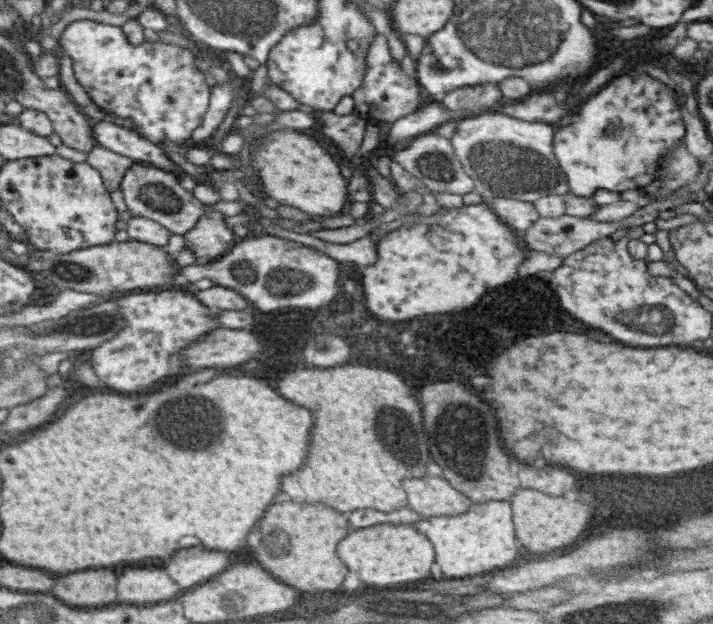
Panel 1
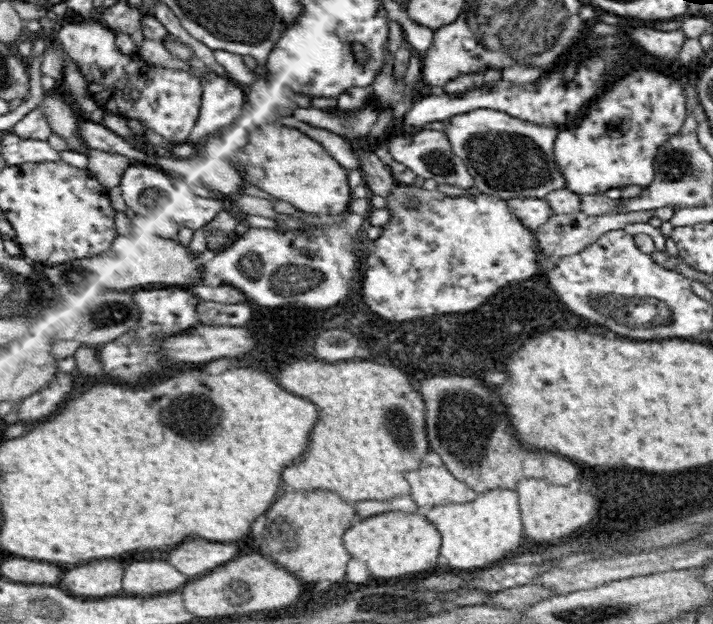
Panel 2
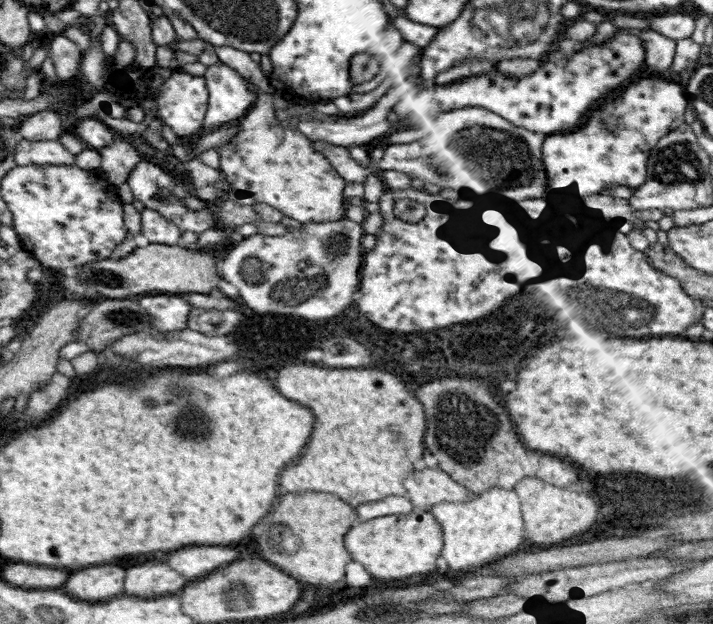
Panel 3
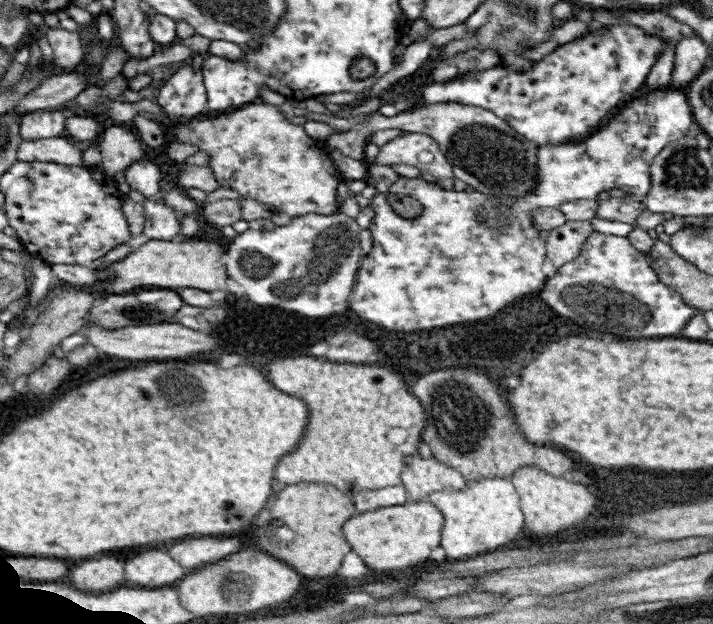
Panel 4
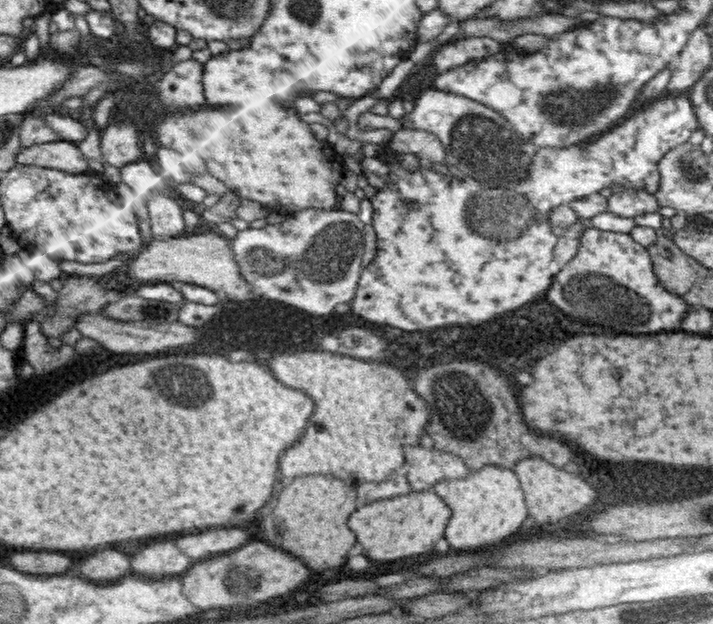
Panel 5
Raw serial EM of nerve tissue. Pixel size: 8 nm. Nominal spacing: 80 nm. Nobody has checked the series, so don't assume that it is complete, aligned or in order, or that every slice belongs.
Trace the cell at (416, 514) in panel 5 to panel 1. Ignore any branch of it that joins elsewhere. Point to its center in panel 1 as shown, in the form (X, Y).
(385, 555)

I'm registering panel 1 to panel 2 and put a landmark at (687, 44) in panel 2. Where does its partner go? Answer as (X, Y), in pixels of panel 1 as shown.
(683, 48)

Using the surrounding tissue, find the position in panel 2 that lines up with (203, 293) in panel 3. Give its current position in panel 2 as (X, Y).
(204, 285)

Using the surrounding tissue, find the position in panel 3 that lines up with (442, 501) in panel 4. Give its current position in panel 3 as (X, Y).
(445, 505)

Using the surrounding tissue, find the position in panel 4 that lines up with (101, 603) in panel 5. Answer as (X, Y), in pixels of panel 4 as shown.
(97, 606)

